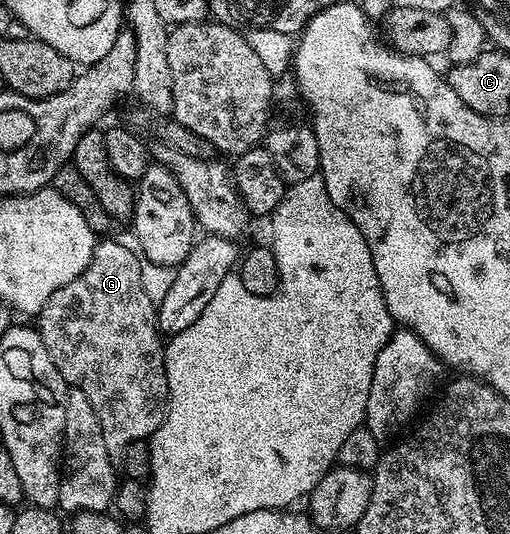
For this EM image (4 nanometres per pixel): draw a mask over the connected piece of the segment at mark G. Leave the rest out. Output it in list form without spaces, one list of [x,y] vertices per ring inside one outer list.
[[[100,241],[95,247],[89,264],[81,272],[81,276],[77,276],[77,280],[69,280],[69,284],[57,288],[57,292],[53,292],[53,296],[49,296],[49,300],[45,300],[45,308],[41,308],[37,315],[39,335],[53,360],[53,364],[57,368],[57,372],[61,372],[61,376],[66,380],[68,387],[83,392],[85,400],[89,400],[89,404],[93,404],[93,412],[97,412],[97,420],[101,424],[101,432],[105,436],[105,448],[109,448],[112,456],[122,455],[129,444],[150,439],[156,428],[163,422],[165,403],[167,401],[167,373],[163,363],[165,342],[159,332],[157,306],[145,294],[145,289],[141,286],[141,268],[139,266],[141,258],[132,247],[131,250],[127,246],[122,246],[119,242]]]

